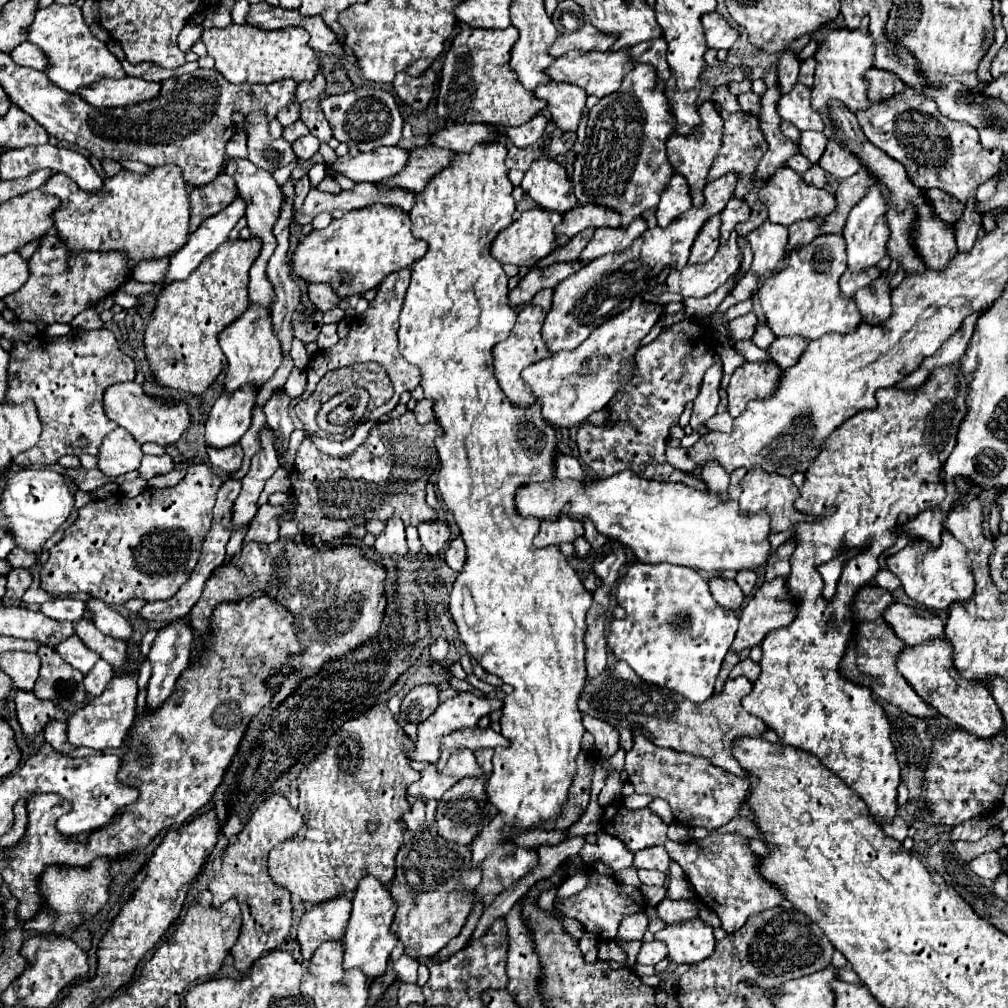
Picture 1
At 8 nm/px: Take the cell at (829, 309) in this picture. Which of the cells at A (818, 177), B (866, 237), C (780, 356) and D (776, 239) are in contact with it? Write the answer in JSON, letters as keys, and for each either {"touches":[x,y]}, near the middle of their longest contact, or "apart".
{"A":"apart","B":{"touches":[845,250]},"C":{"touches":[795,334]},"D":{"touches":[775,270]}}

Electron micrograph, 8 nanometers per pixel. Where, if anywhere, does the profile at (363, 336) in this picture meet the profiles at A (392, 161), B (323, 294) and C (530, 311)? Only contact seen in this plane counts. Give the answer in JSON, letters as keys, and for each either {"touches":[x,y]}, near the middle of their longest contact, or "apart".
{"A":"apart","B":"apart","C":"apart"}

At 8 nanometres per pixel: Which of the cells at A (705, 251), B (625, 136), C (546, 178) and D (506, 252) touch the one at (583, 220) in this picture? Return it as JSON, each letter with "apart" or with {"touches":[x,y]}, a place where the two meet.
{"A":"apart","B":{"touches":[605,207]},"C":{"touches":[571,209]},"D":{"touches":[558,224]}}

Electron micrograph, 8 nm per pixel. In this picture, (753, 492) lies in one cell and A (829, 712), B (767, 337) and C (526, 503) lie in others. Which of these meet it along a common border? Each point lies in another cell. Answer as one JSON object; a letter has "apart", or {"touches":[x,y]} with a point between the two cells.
{"A":{"touches":[800,512]},"B":"apart","C":{"touches":[753,514]}}

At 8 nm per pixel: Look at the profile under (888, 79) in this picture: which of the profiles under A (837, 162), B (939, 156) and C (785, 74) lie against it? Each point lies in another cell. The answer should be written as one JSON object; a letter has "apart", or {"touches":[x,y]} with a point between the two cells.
{"A":"apart","B":{"touches":[890,97]},"C":"apart"}

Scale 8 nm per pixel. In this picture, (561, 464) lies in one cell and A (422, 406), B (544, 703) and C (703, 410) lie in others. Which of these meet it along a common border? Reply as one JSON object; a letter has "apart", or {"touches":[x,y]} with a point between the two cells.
{"A":"apart","B":{"touches":[553,465]},"C":"apart"}

